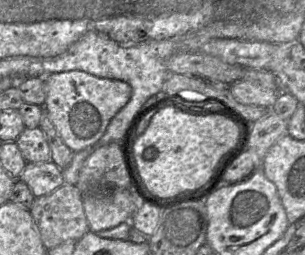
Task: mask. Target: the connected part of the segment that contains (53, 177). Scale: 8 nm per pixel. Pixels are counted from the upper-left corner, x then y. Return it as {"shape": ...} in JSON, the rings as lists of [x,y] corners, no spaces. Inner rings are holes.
{"shape":[[[51,160],[27,163],[16,180],[26,183],[35,197],[50,194],[64,184],[62,169]]]}

